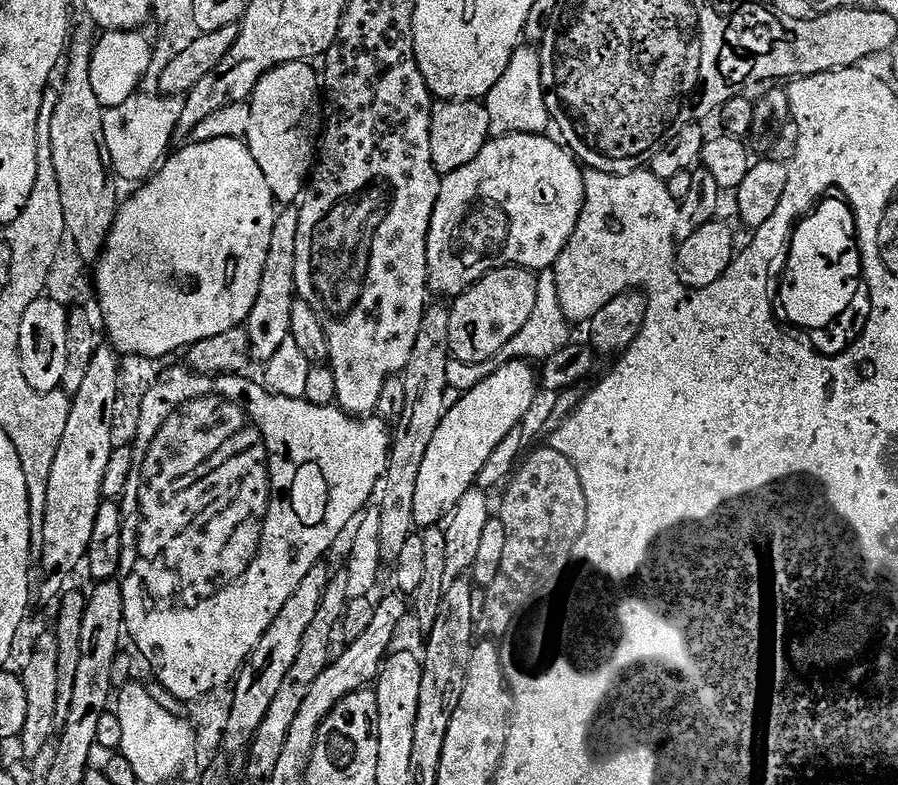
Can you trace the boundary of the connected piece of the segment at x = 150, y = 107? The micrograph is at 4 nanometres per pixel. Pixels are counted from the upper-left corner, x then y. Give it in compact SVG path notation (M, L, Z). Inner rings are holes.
M137 91L136 95L126 98L126 102L122 102L118 107L107 109L102 116L112 167L121 181L147 181L169 155L173 147L172 131L182 124L184 100L180 96L151 96L144 91Z

